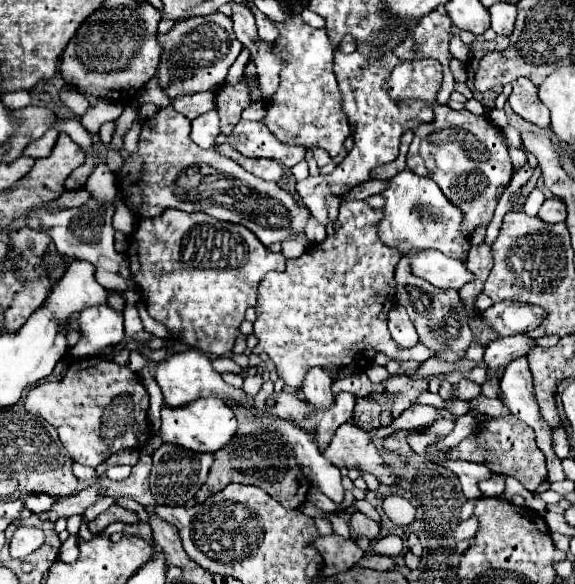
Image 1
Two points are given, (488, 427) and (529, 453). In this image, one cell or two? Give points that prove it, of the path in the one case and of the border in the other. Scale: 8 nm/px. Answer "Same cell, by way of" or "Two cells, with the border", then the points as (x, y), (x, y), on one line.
Same cell, by way of (503, 454)

